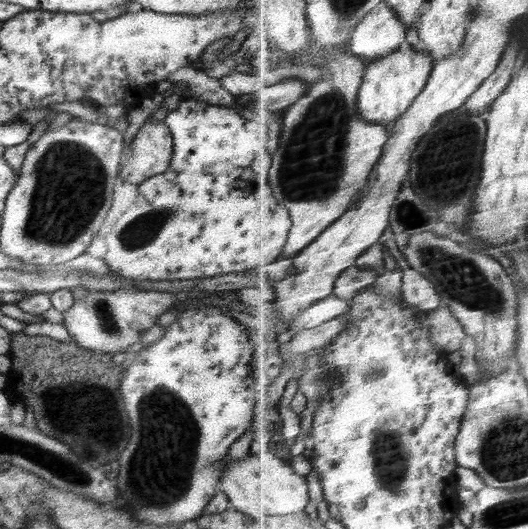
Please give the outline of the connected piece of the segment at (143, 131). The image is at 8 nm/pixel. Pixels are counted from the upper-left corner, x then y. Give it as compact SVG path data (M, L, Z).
M148 118L129 147L126 164L118 177L125 185L140 184L150 176L169 170L174 146L170 130L163 121Z

